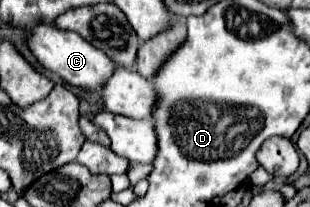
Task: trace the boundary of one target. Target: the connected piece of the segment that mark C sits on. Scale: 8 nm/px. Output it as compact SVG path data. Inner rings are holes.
M39 24L29 34L29 48L37 56L37 60L43 64L45 70L61 76L65 82L73 86L81 86L87 90L101 90L107 80L111 78L111 72L115 72L117 64L103 54L103 50L91 46L87 40L79 38L75 32L65 32L55 28L53 24Z

